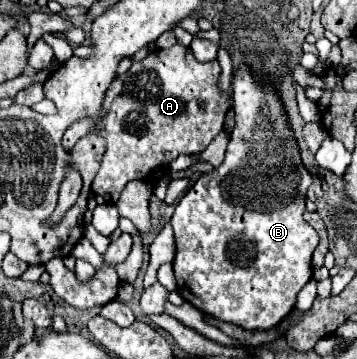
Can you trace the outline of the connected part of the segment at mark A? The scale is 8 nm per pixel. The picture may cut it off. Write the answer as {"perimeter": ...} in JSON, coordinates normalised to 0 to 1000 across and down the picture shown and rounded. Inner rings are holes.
{"perimeter":[[[487,123],[465,139],[431,139],[403,167],[375,173],[353,206],[325,212],[303,245],[303,262],[314,273],[308,306],[291,318],[275,351],[275,373],[297,396],[297,423],[258,507],[258,535],[269,546],[286,546],[297,563],[331,563],[336,535],[359,507],[415,501],[437,474],[459,474],[499,435],[577,418],[599,379],[627,362],[627,323],[639,312],[639,279],[605,240],[611,212],[611,167],[555,173],[538,139],[510,123]]]}

